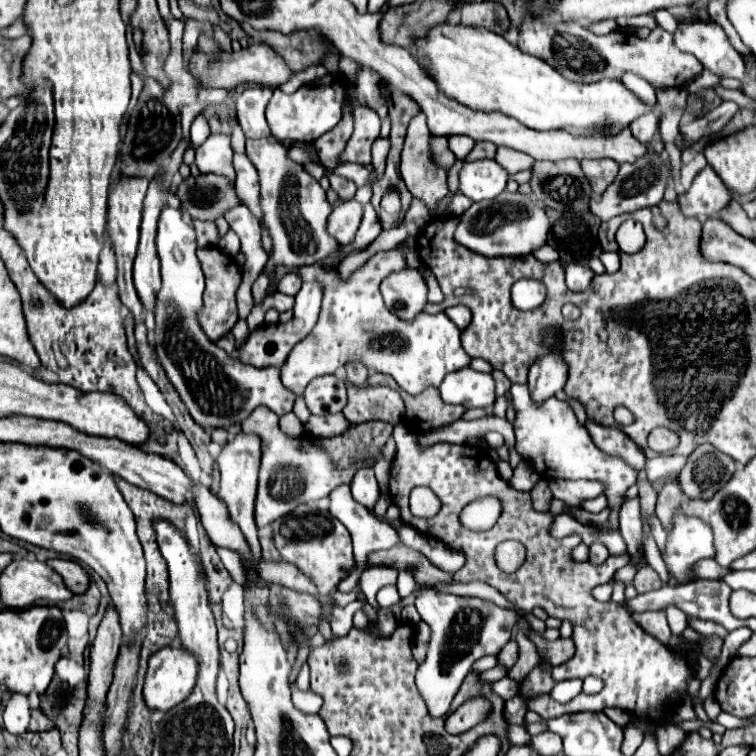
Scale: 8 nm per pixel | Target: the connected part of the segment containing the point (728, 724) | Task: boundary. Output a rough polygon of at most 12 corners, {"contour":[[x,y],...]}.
{"contour":[[720,712],[714,722],[724,728],[748,724],[748,720],[740,720],[736,716]]}

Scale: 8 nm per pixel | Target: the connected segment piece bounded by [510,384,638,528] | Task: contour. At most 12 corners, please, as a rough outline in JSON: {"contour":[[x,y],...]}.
{"contour":[[512,384],[516,452],[546,478],[600,480],[616,528],[638,472],[572,408]]}

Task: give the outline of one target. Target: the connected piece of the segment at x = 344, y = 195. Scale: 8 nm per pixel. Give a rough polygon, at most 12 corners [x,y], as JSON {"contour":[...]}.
{"contour":[[330,174],[332,188],[340,200],[350,200],[356,184],[348,178]]}

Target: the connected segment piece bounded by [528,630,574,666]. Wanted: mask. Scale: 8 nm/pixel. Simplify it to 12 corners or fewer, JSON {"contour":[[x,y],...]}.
{"contour":[[528,630],[540,658],[560,666],[574,656],[572,638],[550,642]]}

